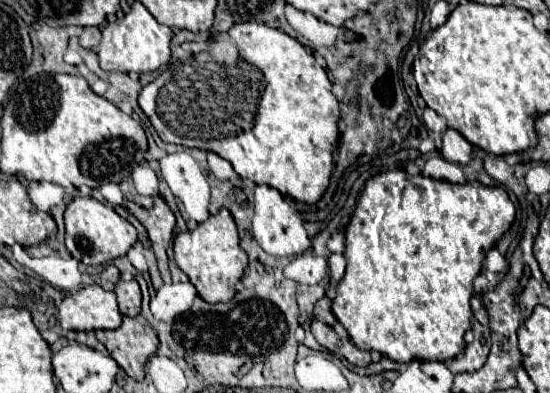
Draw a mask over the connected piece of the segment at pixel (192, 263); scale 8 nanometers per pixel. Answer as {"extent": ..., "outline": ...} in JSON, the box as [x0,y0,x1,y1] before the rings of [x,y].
{"extent":[174,208,248,304],"outline":[[[220,208],[218,214],[198,224],[196,230],[192,232],[186,230],[182,234],[176,234],[174,260],[178,268],[196,286],[200,298],[210,304],[232,300],[232,296],[236,294],[236,282],[240,280],[244,268],[248,266],[248,256],[238,244],[238,230],[234,218],[226,208]]]}

